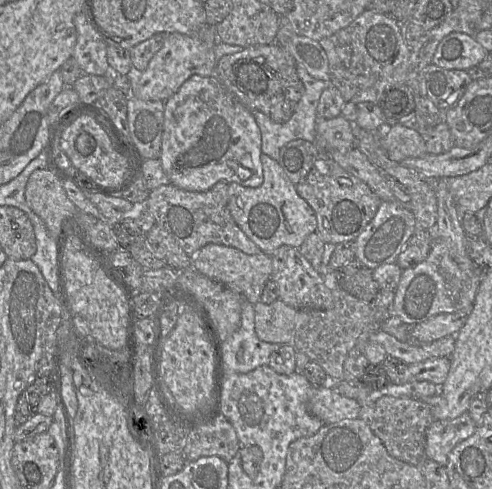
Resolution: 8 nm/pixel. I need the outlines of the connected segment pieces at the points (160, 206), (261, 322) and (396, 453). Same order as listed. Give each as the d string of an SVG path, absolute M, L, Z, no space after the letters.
M217 182L203 192L183 190L173 184L160 186L152 191L145 206L155 219L155 224L170 234L182 250L189 256L208 244L218 244L236 248L247 255L256 255L262 251L236 225L227 207L226 182Z
M279 298L271 304L258 301L253 307L255 332L261 341L275 344L292 342L296 309Z
M383 395L375 403L373 433L381 439L394 458L419 467L428 459L425 455L426 430L431 422L431 407L417 397Z

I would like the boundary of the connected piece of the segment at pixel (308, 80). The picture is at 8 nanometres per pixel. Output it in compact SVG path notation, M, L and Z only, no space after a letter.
M296 63L296 72L304 85L305 91L300 101L298 102L293 115L285 123L276 123L268 116L259 111L251 111L261 133L261 152L269 156L275 161L278 161L280 150L287 143L294 140L306 140L315 143L317 132L317 107L323 91L332 85L330 82L317 80L313 78L301 65Z

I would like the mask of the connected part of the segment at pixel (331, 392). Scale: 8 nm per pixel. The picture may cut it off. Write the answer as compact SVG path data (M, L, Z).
M330 384L312 388L308 411L324 424L359 418L360 410L359 401L340 395Z

